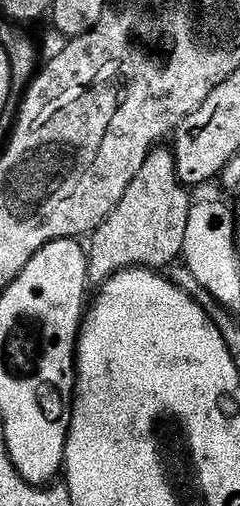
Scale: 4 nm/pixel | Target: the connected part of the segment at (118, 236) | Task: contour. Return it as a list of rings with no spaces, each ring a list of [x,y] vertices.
[[[167,146],[152,148],[113,214],[105,218],[97,231],[90,233],[91,248],[89,244],[86,253],[87,278],[92,285],[101,286],[118,272],[130,268],[167,270],[182,257],[193,197],[179,181],[174,151],[163,147]]]

